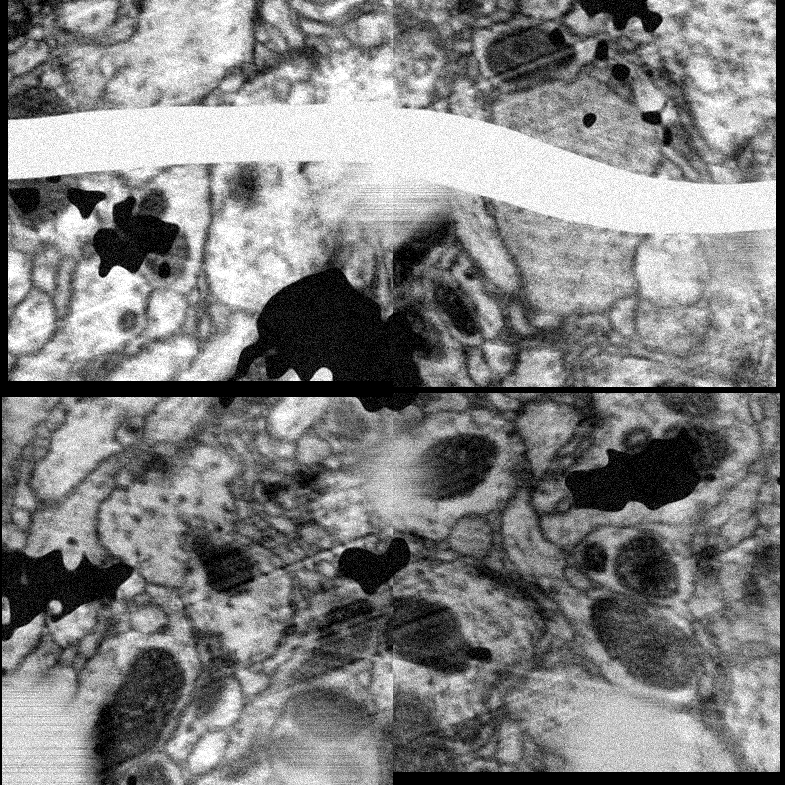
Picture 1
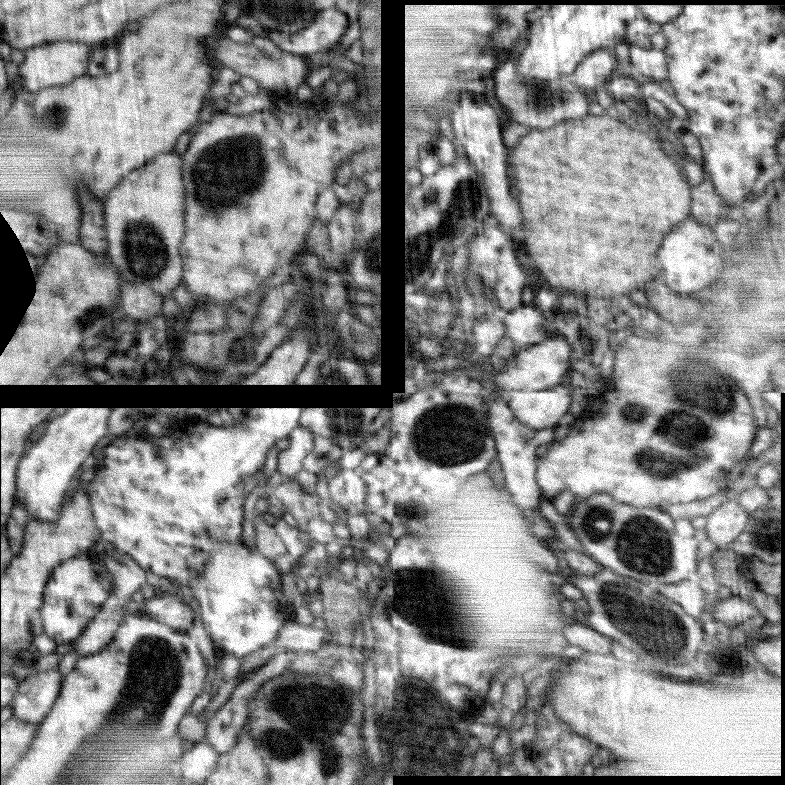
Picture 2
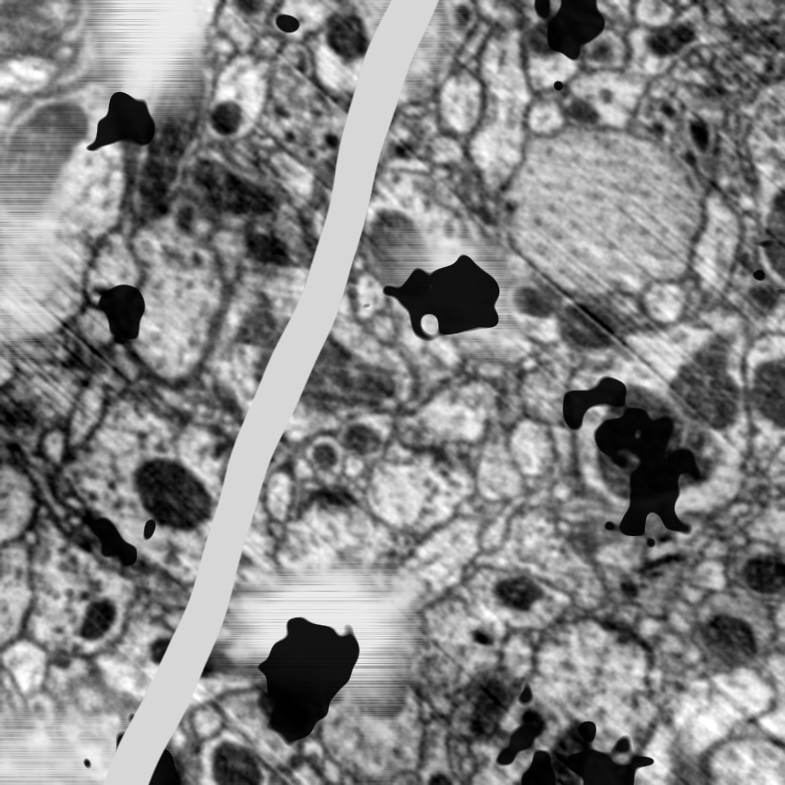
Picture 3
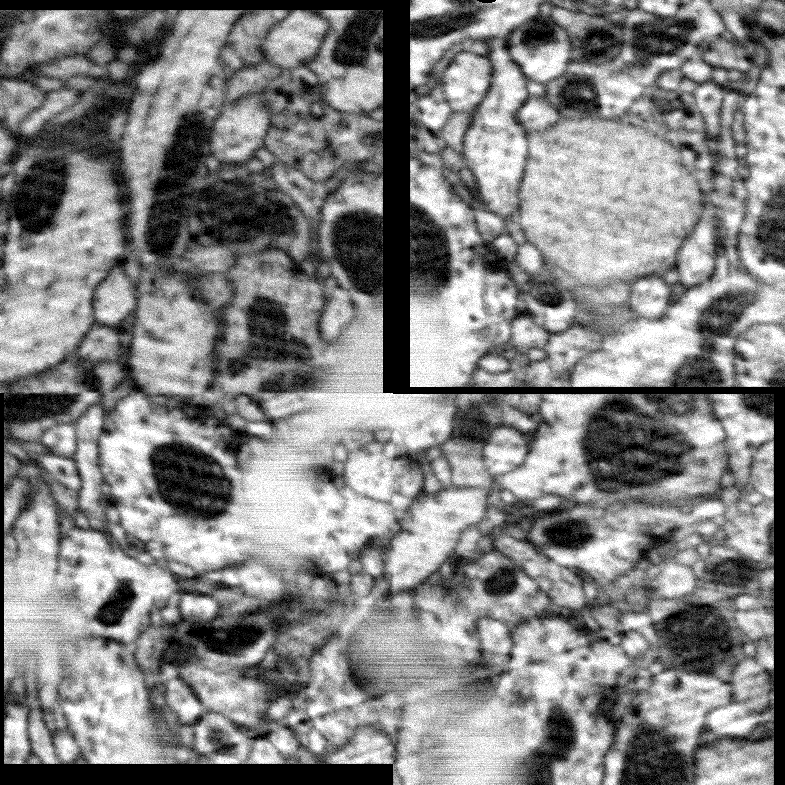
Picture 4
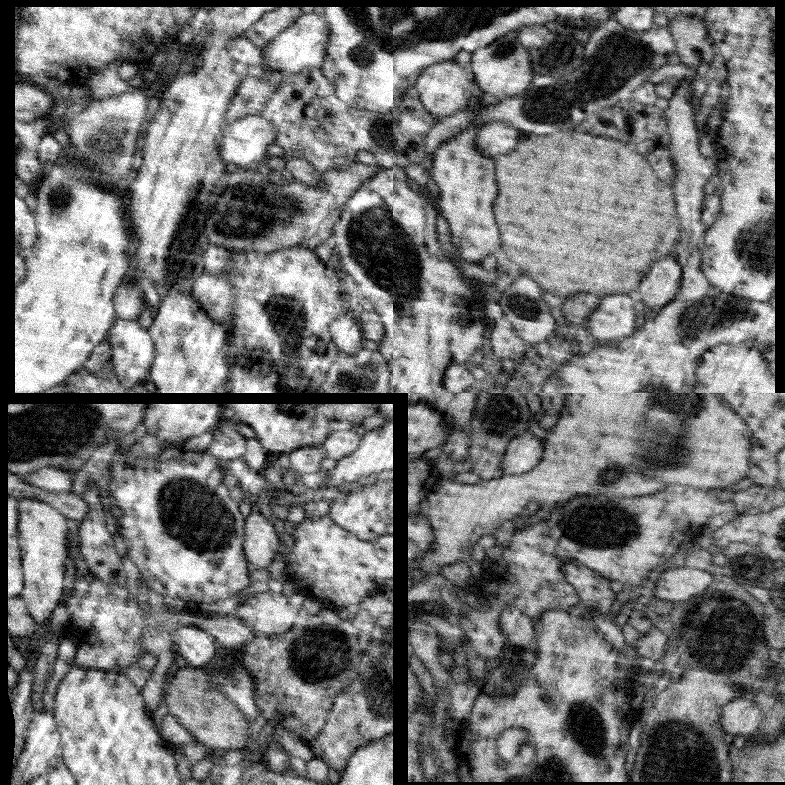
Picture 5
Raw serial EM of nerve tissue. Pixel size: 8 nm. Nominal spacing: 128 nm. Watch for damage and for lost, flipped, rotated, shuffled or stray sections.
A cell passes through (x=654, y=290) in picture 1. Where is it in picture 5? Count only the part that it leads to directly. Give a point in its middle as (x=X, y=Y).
(x=616, y=318)

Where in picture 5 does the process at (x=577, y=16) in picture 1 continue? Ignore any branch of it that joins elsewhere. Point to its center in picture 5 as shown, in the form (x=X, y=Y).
(x=496, y=138)

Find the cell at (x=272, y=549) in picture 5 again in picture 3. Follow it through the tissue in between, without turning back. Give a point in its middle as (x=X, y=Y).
(x=280, y=494)

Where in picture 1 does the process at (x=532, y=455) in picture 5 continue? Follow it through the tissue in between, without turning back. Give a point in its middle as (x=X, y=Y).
(x=548, y=427)

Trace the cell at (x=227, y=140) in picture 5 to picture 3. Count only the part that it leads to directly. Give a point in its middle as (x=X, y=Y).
(x=242, y=89)

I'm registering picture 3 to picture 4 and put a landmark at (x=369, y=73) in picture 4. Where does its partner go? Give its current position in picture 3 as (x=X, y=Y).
(x=358, y=56)

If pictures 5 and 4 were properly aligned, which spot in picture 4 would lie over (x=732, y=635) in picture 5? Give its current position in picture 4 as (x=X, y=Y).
(x=706, y=639)

